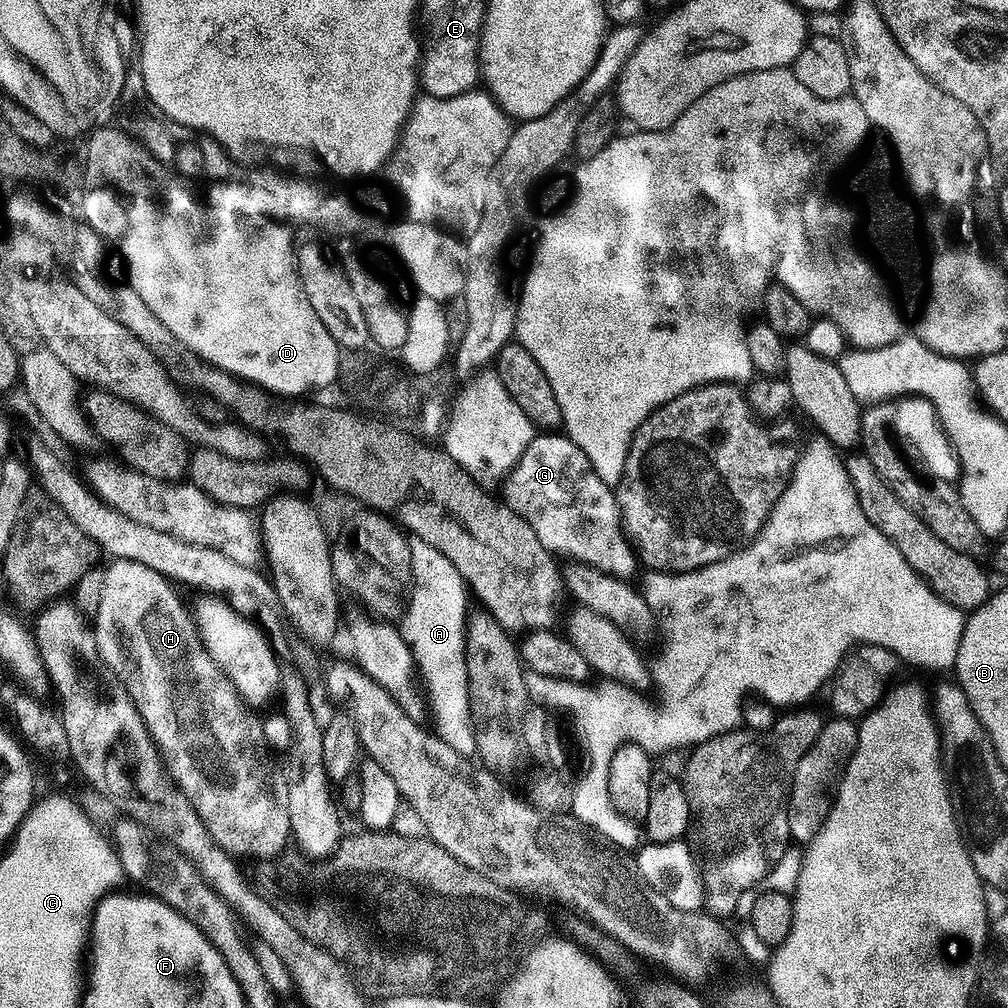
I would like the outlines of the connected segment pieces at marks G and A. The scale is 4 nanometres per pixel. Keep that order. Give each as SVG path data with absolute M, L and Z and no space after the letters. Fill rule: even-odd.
M564 434L533 435L530 446L502 480L502 499L538 534L538 542L557 557L593 564L612 576L632 578L638 557L620 522L615 491L596 473L597 465Z
M413 544L410 548L410 558L412 583L398 627L411 650L413 665L425 684L432 720L436 722L436 735L456 753L471 757L476 751L476 743L472 716L469 714L465 662L464 621L468 613L468 590L457 568L442 554L442 550L428 545ZM436 680L440 680L440 684L436 684ZM452 684L456 684L456 688L452 688ZM440 696L460 696L460 712L440 712Z

